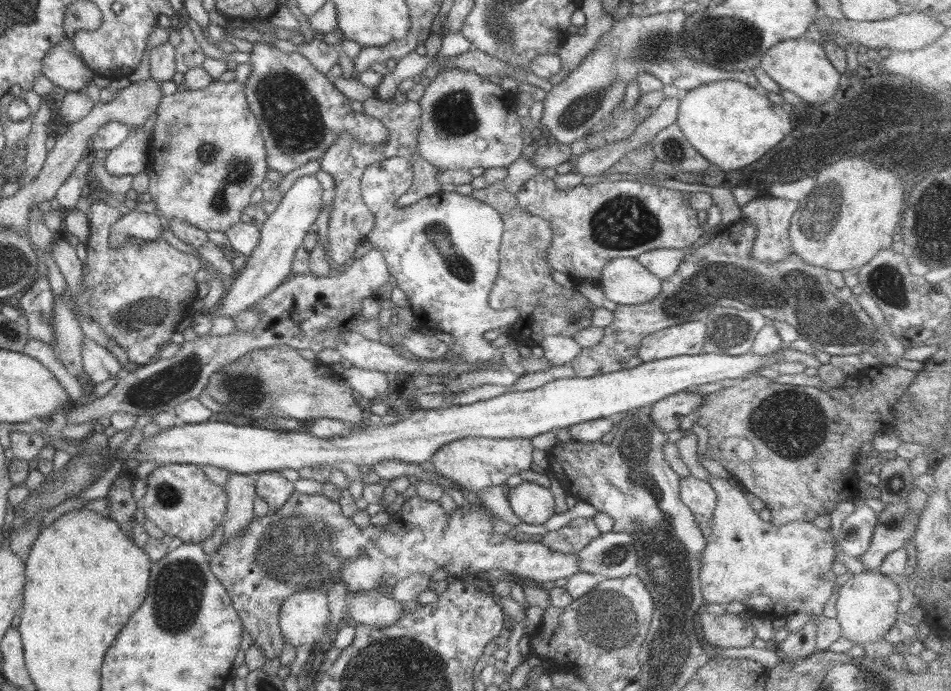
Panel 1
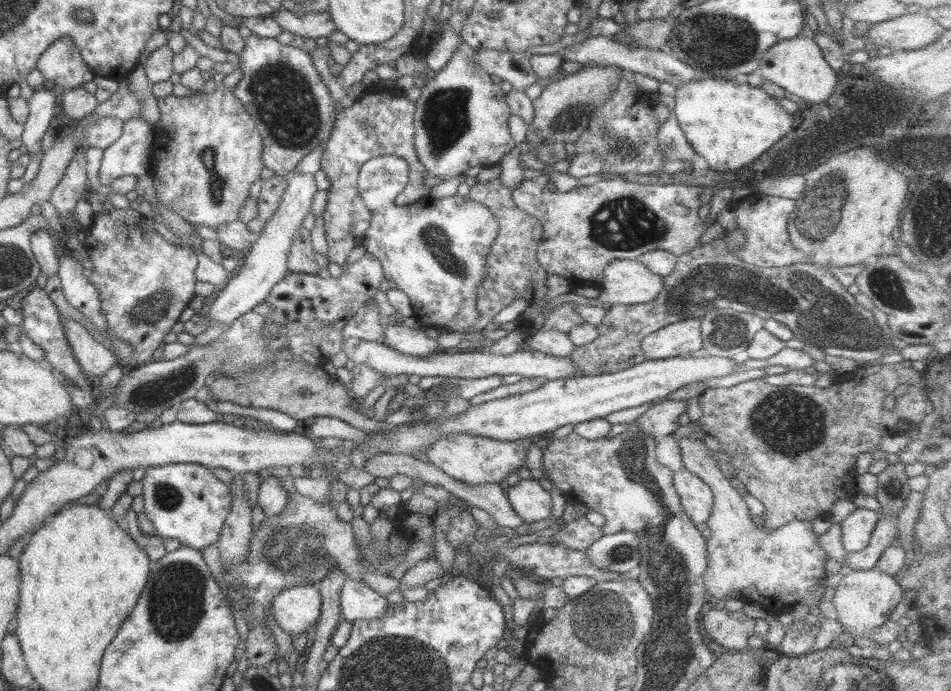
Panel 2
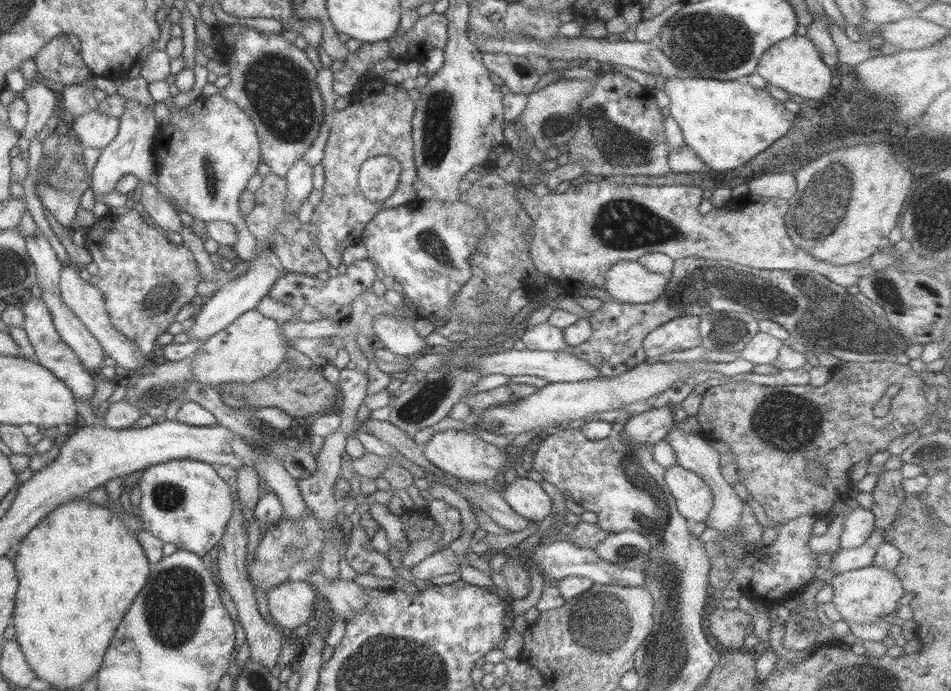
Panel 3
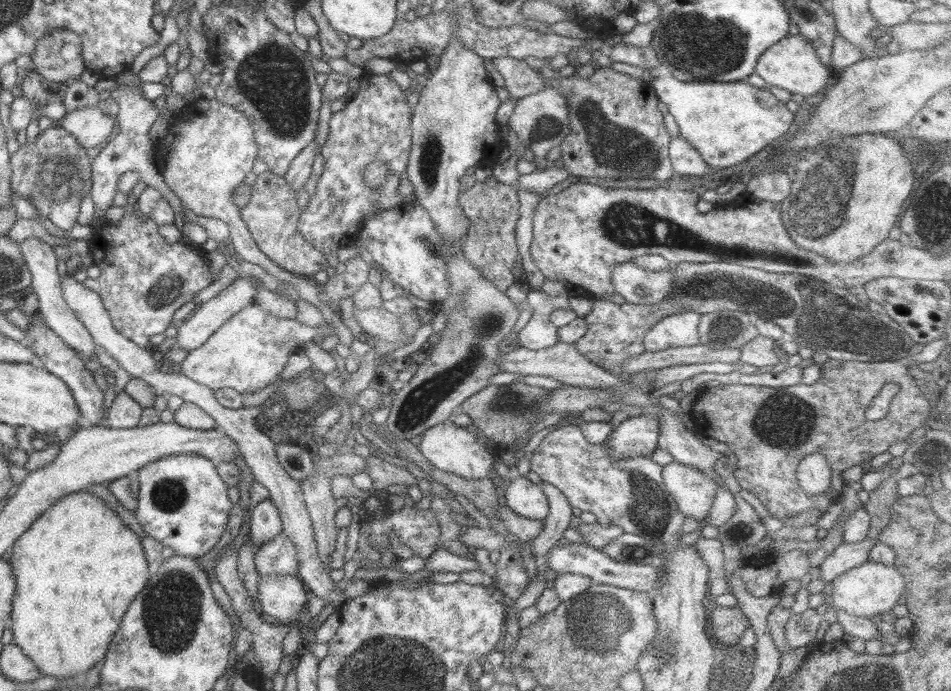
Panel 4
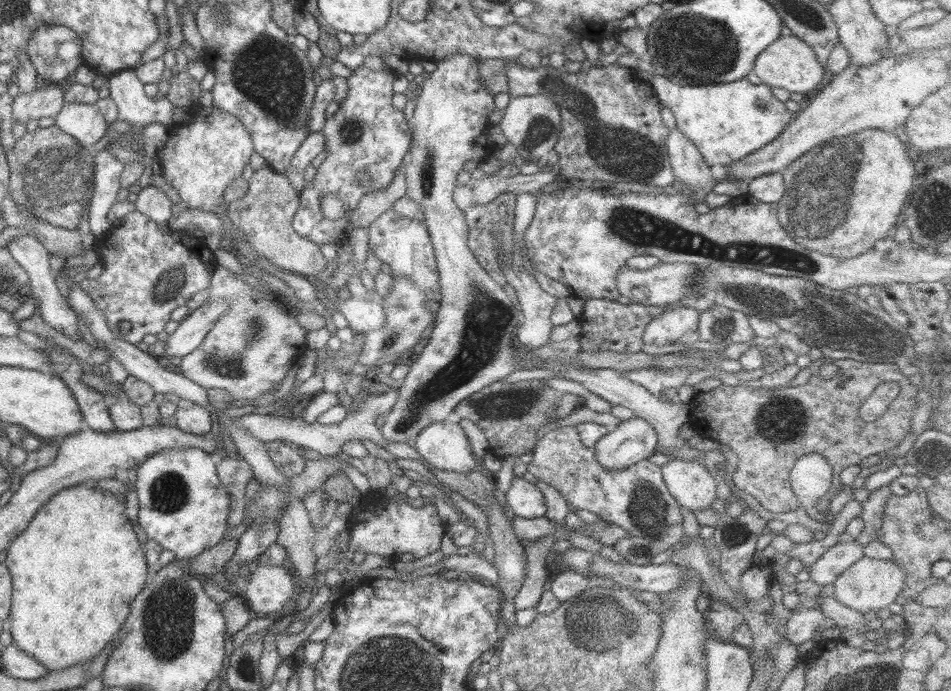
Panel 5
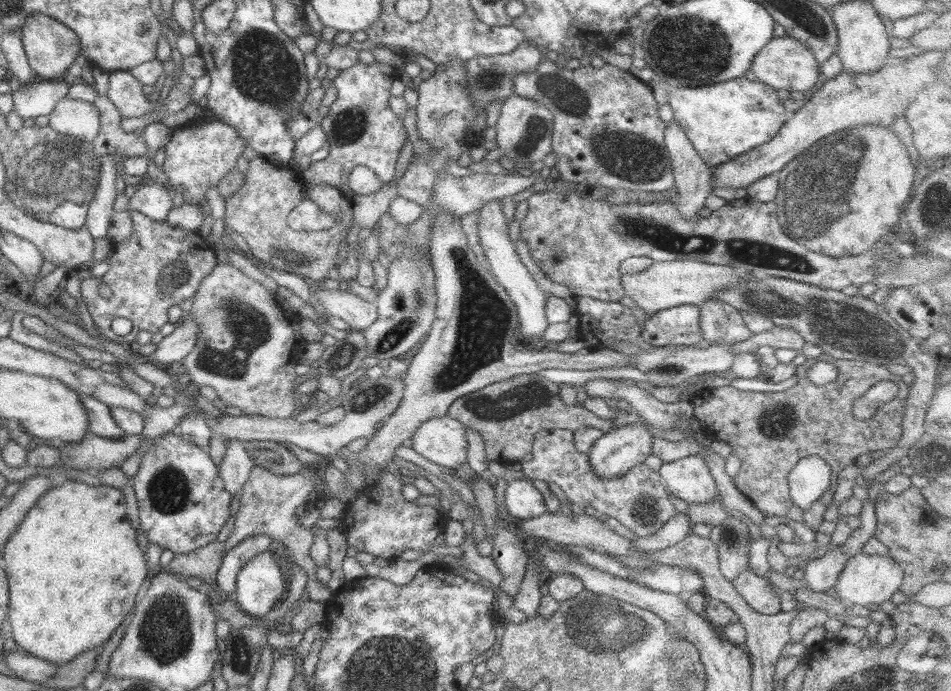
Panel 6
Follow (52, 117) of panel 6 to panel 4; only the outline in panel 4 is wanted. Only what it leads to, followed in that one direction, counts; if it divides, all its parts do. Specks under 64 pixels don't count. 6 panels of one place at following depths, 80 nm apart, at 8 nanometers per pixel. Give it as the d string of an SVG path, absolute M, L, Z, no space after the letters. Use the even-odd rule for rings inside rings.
M96 106L83 107L73 112L65 112L59 124L85 150L104 144L111 134L115 118L102 114Z

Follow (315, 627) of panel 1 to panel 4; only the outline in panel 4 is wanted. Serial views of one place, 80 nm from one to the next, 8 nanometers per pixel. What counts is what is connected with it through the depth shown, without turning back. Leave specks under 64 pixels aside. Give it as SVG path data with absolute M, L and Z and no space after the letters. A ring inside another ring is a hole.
M288 575L258 577L257 592L253 600L258 612L277 625L296 625L296 618L303 615L303 606L309 596L301 582Z

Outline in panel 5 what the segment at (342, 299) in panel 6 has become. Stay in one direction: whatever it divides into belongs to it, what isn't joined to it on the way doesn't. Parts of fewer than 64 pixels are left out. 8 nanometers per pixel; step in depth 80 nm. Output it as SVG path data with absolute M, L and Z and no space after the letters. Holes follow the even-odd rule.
M349 297L336 302L338 309L347 321L352 335L363 336L366 332L382 328L385 324L384 308L378 300L370 301Z

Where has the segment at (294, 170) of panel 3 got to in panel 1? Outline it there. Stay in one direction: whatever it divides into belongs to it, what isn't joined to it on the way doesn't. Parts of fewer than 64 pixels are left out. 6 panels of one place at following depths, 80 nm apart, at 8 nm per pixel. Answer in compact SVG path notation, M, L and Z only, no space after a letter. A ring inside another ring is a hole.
M303 175L293 181L291 187L279 199L278 206L260 224L259 239L255 249L248 254L244 267L226 282L225 291L211 313L214 316L230 317L235 313L249 310L261 300L263 295L272 291L280 282L291 275L290 266L295 251L303 240L309 238L309 226L315 222L320 212L321 201L326 194L314 175Z

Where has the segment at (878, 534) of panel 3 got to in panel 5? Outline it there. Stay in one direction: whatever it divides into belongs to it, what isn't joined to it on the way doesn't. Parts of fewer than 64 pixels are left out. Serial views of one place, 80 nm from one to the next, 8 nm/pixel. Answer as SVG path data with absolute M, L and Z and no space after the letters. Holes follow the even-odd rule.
M847 540L835 543L807 569L809 581L824 587L833 584L835 578L863 556L863 545Z

